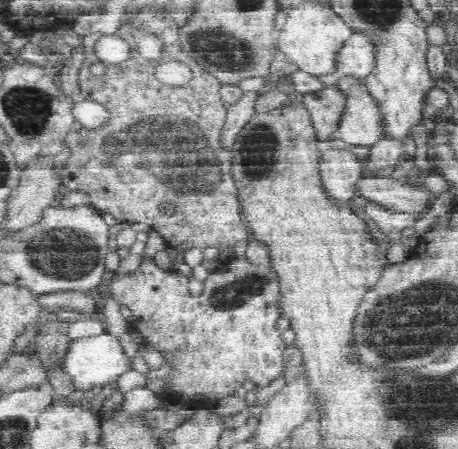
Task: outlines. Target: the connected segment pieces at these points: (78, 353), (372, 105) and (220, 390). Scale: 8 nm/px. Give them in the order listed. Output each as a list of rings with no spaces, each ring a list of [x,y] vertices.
[[[102,334],[88,336],[76,340],[69,349],[68,356],[64,358],[64,367],[66,373],[74,379],[76,387],[80,391],[91,390],[92,387],[108,384],[112,381],[116,382],[122,374],[132,372],[132,370],[142,368],[140,360],[128,358],[124,354],[124,350],[120,345],[120,338],[110,336],[110,334]]]
[[[337,77],[336,86],[347,92],[349,103],[342,113],[340,129],[334,134],[334,140],[339,139],[348,144],[371,147],[386,136],[385,116],[379,100],[369,93],[367,87],[353,83],[350,77]]]
[[[146,255],[143,258],[139,266],[131,273],[124,274],[124,276],[114,275],[111,280],[111,293],[114,298],[118,298],[119,303],[126,305],[132,312],[132,323],[136,329],[136,335],[144,338],[144,343],[152,343],[154,347],[165,354],[166,361],[168,358],[174,359],[173,370],[170,375],[173,376],[174,380],[170,381],[169,390],[173,394],[174,399],[182,402],[197,401],[201,397],[206,397],[204,405],[197,403],[198,407],[212,408],[216,405],[219,399],[235,395],[235,392],[242,387],[242,383],[246,380],[252,381],[258,387],[266,387],[270,382],[283,375],[286,370],[290,367],[286,365],[284,354],[287,350],[286,342],[282,338],[282,332],[278,330],[278,318],[283,316],[282,308],[280,308],[281,294],[281,279],[278,280],[278,274],[274,272],[272,266],[264,266],[264,264],[254,264],[250,262],[247,256],[236,257],[234,259],[222,262],[218,269],[210,272],[208,277],[205,279],[204,292],[200,296],[194,296],[191,294],[191,275],[184,276],[182,272],[166,270],[166,268],[159,268],[156,262]]]

